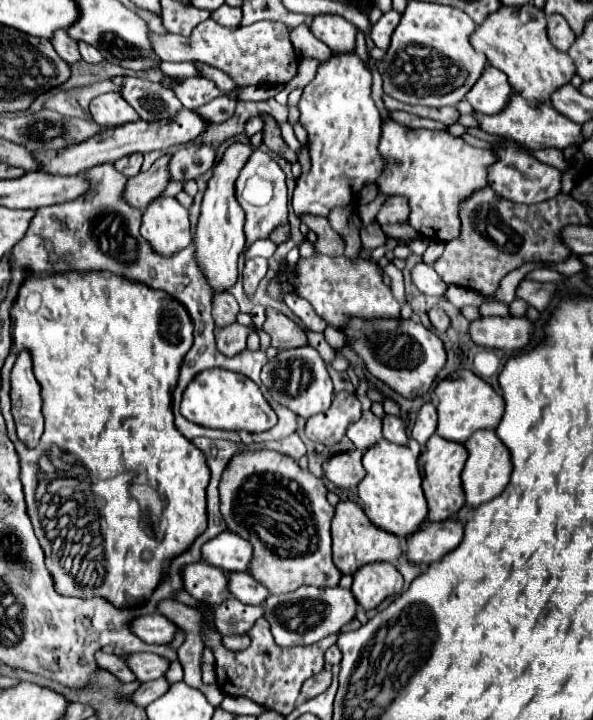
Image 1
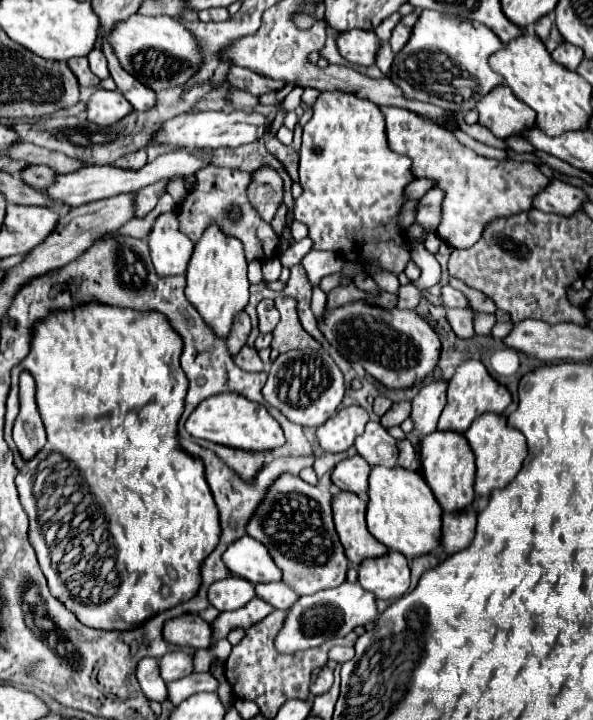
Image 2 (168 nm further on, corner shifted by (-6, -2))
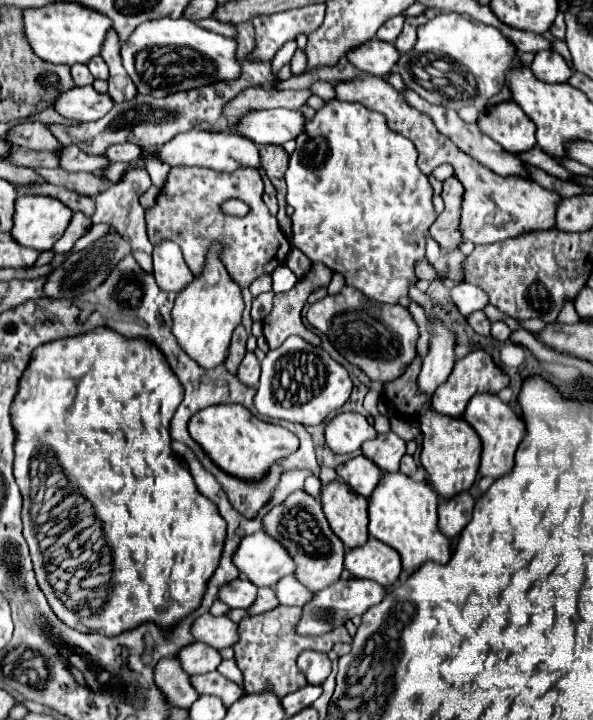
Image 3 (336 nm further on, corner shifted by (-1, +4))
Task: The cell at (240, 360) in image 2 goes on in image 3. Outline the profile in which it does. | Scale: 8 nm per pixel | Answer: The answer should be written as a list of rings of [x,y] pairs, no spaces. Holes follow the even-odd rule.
[[[248,352],[246,358],[242,360],[240,368],[238,368],[238,380],[246,386],[256,388],[258,386],[258,378],[260,378],[260,362],[256,360],[254,352]]]

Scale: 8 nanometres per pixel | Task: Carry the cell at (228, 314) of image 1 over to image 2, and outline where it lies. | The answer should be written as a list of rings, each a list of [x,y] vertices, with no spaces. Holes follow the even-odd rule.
[[[241,310],[235,320],[233,320],[233,326],[231,326],[231,332],[227,334],[227,348],[231,354],[237,354],[241,350],[241,346],[247,342],[247,336],[251,332],[251,320],[249,320],[249,314],[245,310]]]

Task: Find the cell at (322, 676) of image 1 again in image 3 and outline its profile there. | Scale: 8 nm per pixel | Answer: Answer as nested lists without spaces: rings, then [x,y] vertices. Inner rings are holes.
[[[304,650],[298,656],[296,664],[306,674],[308,684],[322,684],[330,676],[330,658],[324,652]]]

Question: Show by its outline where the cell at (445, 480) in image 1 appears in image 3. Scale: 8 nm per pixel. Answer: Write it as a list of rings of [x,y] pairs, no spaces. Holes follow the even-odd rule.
[[[428,410],[420,416],[420,430],[422,430],[422,454],[420,462],[430,476],[430,484],[442,498],[452,498],[458,492],[470,490],[476,480],[482,442],[476,436],[476,430],[460,416],[452,418],[434,410]]]

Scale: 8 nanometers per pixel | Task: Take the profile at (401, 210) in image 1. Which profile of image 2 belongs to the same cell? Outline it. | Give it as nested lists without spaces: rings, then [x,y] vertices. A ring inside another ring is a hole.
[[[431,188],[419,198],[419,206],[415,210],[415,222],[419,222],[427,232],[433,232],[439,224],[439,202],[443,200],[441,190]]]

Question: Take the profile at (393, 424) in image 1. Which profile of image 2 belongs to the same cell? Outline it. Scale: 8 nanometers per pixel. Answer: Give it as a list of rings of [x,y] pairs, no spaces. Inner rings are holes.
[[[403,438],[397,442],[397,448],[399,448],[399,462],[397,464],[403,468],[411,468],[411,462],[415,460],[415,448],[411,446],[411,442],[407,438]]]

